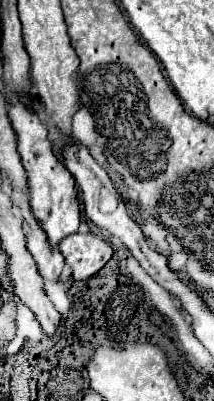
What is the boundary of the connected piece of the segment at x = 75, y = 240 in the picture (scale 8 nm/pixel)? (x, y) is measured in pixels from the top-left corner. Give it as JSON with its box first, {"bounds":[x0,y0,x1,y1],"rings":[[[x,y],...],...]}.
{"bounds":[59,233,113,281],"rings":[[[73,233],[59,243],[59,249],[71,267],[75,281],[85,281],[95,275],[113,255],[107,241],[93,233]]]}

